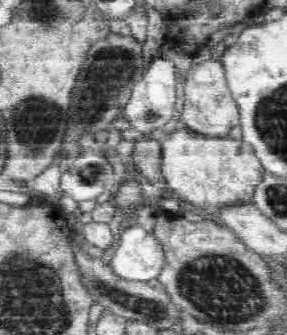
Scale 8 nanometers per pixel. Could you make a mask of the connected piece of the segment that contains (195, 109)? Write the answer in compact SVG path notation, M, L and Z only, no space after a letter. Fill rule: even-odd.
M214 41L207 45L185 73L185 100L183 110L180 111L180 120L181 123L185 123L185 129L192 132L211 137L225 137L235 125L239 125L241 117L238 105L232 96L231 86L228 85L223 61L219 57L216 61L211 55L213 45Z

